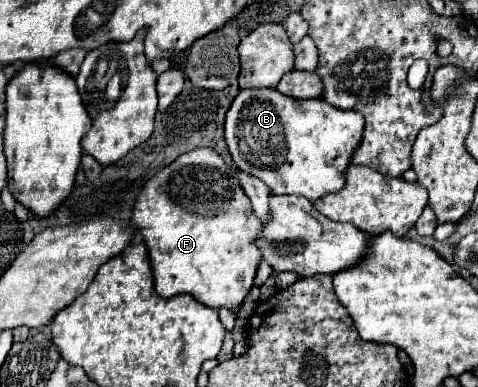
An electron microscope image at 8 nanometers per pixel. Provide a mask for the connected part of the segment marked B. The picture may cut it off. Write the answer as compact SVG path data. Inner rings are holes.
M253 88L241 90L231 102L225 116L225 142L235 166L263 180L273 194L295 194L313 202L343 188L343 170L349 164L353 150L361 142L363 126L365 120L359 112L339 110L327 104L323 98L295 100L291 96L283 96L275 88Z

